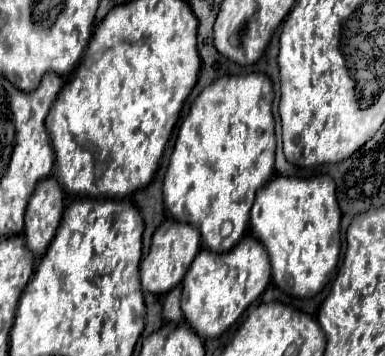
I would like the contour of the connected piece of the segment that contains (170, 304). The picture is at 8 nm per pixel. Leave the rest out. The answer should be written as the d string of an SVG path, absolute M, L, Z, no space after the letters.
M179 285L165 295L165 299L163 299L163 319L165 319L165 323L177 325L177 323L183 321L183 313L179 309L179 297L181 297Z

